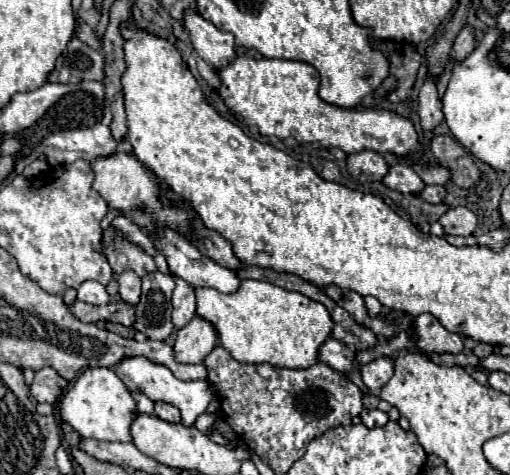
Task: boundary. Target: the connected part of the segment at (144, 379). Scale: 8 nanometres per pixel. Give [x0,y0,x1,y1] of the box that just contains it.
[116,355,214,427]

